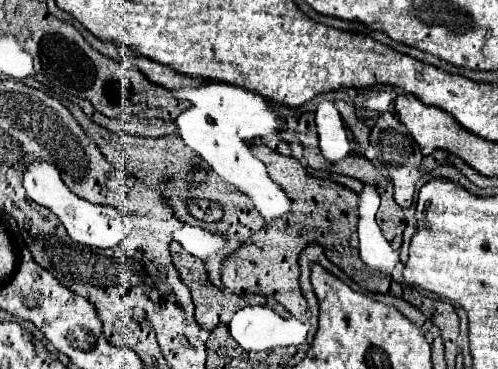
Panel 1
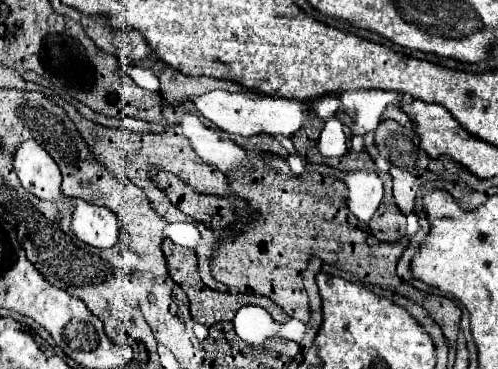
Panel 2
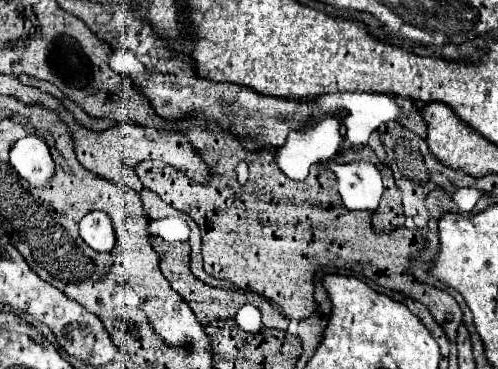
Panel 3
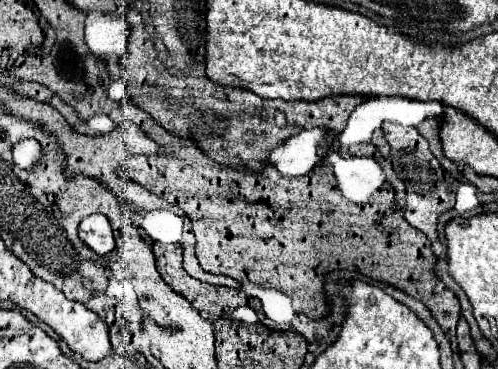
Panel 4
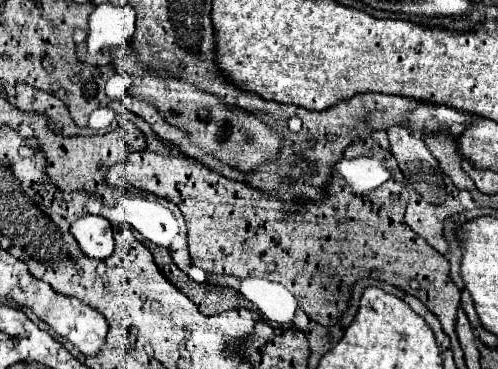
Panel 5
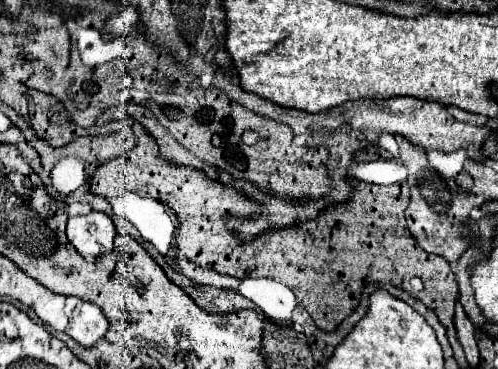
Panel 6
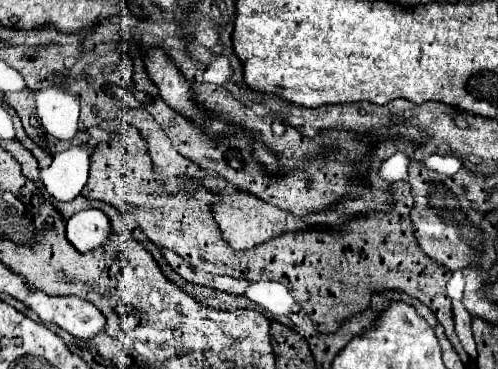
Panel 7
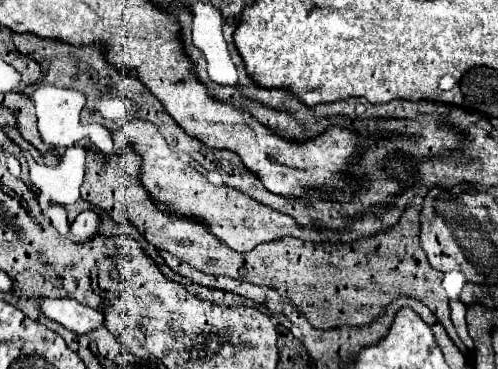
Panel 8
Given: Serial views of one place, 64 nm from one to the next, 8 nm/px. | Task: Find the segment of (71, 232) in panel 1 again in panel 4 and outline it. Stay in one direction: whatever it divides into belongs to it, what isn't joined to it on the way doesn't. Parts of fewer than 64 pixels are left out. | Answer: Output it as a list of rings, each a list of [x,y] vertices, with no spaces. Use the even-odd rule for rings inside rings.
[[[24,138],[20,140],[14,148],[12,148],[12,158],[14,158],[14,164],[18,168],[24,168],[24,170],[34,170],[36,166],[40,166],[40,162],[44,160],[44,150],[40,146],[38,140],[34,138]],[[90,214],[78,226],[78,234],[84,244],[96,254],[108,254],[114,248],[112,224],[104,214]]]

